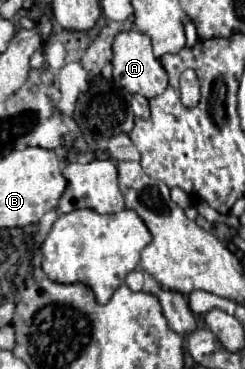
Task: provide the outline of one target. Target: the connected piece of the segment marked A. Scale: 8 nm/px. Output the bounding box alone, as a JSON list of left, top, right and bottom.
[112,29,168,99]

